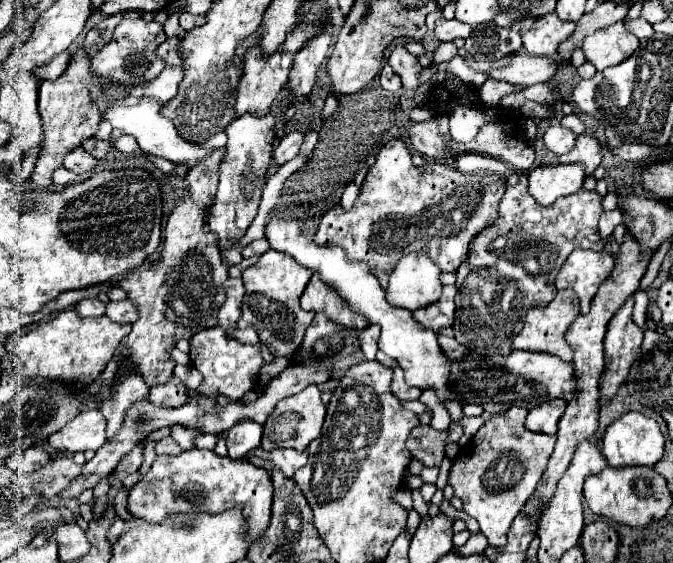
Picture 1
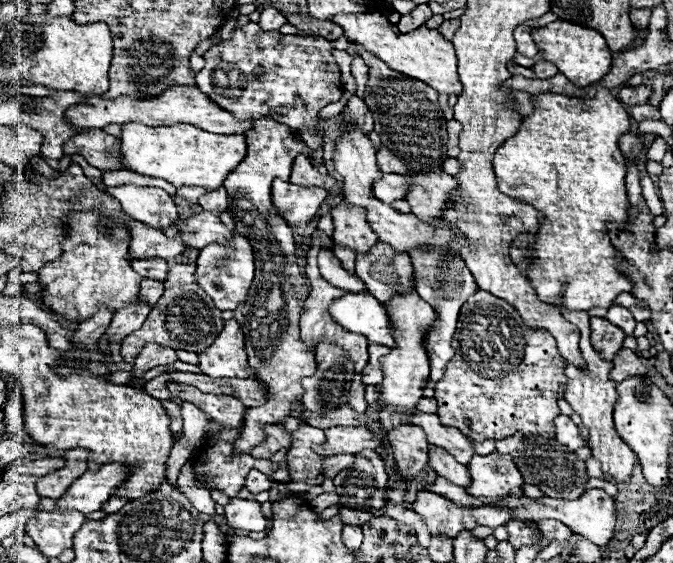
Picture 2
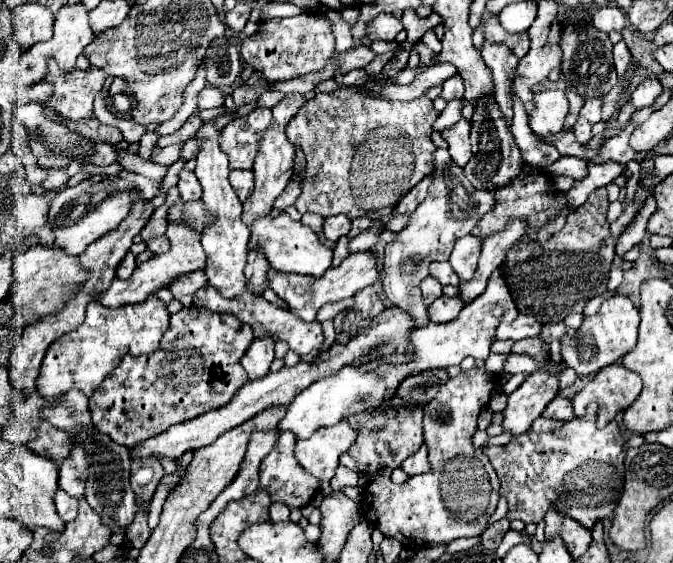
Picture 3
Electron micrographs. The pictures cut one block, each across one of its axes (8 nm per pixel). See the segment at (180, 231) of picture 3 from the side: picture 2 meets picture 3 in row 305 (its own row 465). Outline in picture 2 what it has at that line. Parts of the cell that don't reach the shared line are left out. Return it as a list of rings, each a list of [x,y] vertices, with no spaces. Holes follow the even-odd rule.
[[[116,462],[100,466],[98,472],[84,472],[84,476],[80,476],[62,498],[58,498],[58,510],[80,510],[82,514],[96,512],[108,502],[112,492],[128,480],[128,476],[130,468]]]

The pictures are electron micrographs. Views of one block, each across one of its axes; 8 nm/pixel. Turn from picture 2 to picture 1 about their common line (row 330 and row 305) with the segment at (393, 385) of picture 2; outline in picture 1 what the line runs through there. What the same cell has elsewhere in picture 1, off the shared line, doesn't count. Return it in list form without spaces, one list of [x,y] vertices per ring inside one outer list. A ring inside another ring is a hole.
[[[426,254],[404,256],[390,274],[388,304],[410,312],[436,302],[442,294],[440,268]]]

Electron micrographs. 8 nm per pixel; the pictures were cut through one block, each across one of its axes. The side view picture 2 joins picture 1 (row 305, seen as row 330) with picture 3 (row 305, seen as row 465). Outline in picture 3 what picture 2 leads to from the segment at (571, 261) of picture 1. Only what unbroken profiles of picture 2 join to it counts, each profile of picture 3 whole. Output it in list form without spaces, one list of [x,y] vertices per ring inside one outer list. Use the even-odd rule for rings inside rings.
[[[614,294],[606,298],[600,306],[600,312],[584,318],[582,326],[576,330],[576,336],[574,336],[576,350],[562,350],[564,364],[572,366],[582,376],[596,374],[600,368],[618,362],[626,352],[634,350],[638,340],[638,324],[640,324],[638,308],[632,304],[628,296]]]

